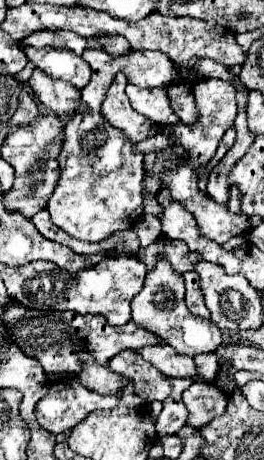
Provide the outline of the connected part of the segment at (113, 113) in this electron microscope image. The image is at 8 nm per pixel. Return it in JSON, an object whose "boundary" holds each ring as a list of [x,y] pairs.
{"boundary":[[[119,72],[115,76],[115,80],[111,82],[111,86],[107,90],[107,96],[101,104],[101,116],[111,126],[123,130],[131,142],[151,138],[153,134],[157,134],[159,126],[155,122],[149,122],[149,118],[137,114],[131,108],[131,102],[125,94],[125,86],[127,86],[127,78],[125,78],[125,74]]]}

